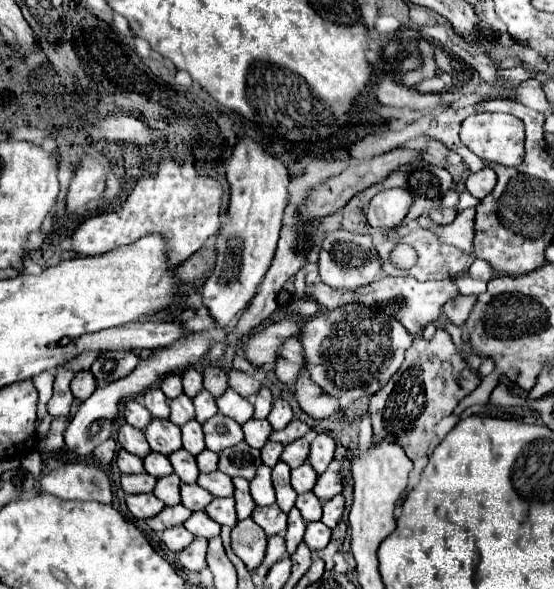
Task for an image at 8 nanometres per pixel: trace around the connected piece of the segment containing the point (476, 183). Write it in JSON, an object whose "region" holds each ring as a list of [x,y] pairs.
{"region":[[[483,167],[481,171],[471,173],[471,175],[467,177],[467,191],[469,191],[473,197],[483,199],[485,195],[489,195],[489,193],[493,191],[495,183],[497,183],[495,171],[493,171],[491,167]]]}

